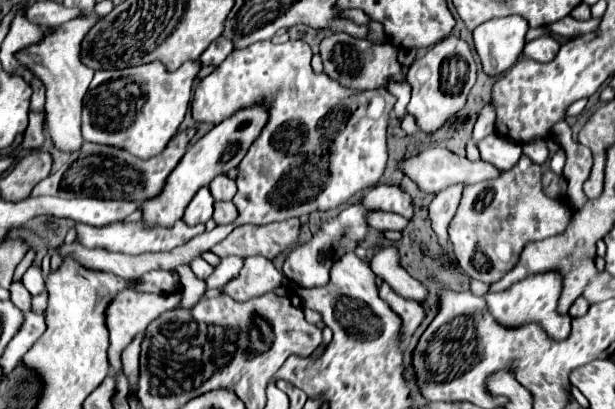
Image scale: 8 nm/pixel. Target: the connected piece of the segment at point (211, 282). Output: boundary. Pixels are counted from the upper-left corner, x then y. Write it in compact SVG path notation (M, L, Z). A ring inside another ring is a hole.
M238 256L224 258L224 260L216 266L214 274L212 274L210 278L206 278L206 286L208 286L208 288L220 288L222 284L226 284L226 280L230 280L230 274L236 276L240 268L242 268L242 258L238 258Z

